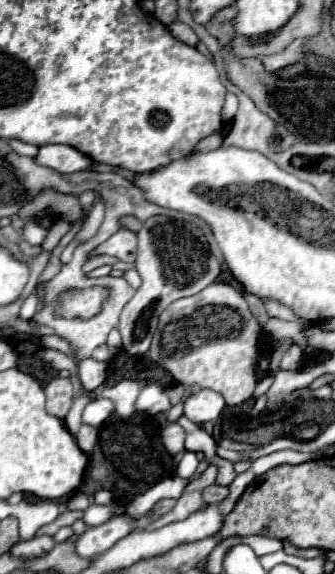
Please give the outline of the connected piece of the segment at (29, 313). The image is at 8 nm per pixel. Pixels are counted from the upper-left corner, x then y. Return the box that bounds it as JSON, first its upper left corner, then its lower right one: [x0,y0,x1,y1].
[20,288,40,320]

